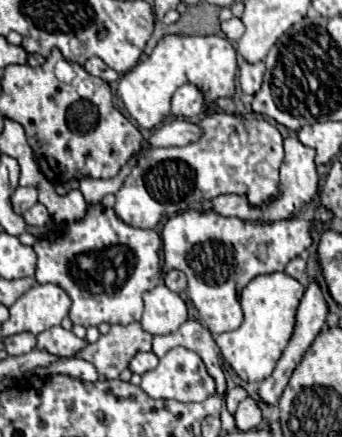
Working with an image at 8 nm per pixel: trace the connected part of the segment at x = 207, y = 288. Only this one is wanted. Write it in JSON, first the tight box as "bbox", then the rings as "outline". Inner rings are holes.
{"bbox":[162,212,312,334],"outline":[[[182,212],[170,218],[162,230],[164,272],[176,268],[188,278],[188,296],[212,334],[236,330],[242,320],[240,292],[256,276],[282,272],[288,260],[300,256],[310,244],[312,222],[280,220],[256,224],[240,218],[224,218],[212,212]]]}

